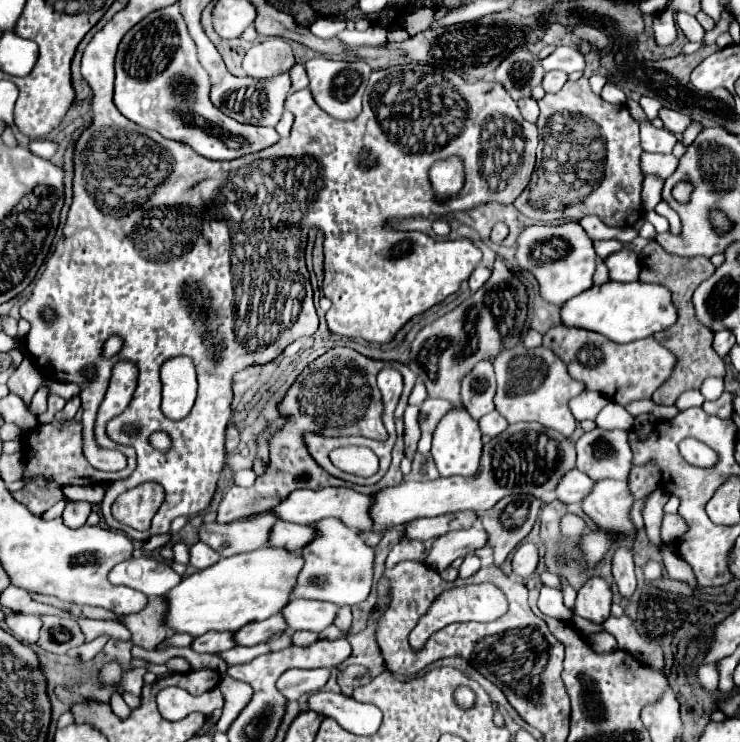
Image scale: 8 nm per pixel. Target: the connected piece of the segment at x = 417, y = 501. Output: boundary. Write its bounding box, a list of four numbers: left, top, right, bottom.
[371,422,575,530]

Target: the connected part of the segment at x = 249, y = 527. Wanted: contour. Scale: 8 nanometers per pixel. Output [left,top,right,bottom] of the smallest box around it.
[199,512,279,558]

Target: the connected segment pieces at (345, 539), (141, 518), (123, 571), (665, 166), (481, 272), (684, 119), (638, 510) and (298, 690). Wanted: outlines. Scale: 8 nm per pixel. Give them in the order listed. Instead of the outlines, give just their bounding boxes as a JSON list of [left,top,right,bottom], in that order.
[[295,518,373,606],[112,482,163,531],[109,556,181,598],[641,152,677,180],[469,266,493,292],[659,108,691,134],[631,496,647,530],[277,668,331,700]]

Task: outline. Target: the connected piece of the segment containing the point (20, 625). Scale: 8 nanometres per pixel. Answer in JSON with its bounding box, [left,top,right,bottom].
[5,612,41,642]

